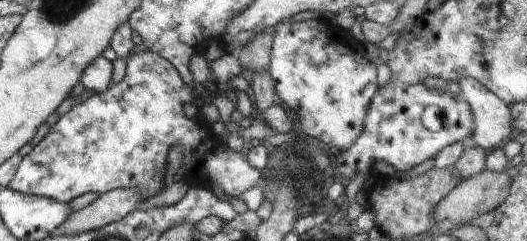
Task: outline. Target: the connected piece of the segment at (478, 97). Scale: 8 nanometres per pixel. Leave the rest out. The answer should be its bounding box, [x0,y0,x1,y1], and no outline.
[458,77,511,152]

